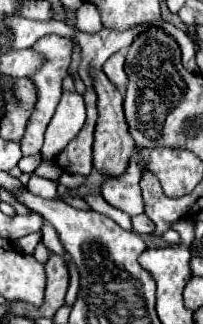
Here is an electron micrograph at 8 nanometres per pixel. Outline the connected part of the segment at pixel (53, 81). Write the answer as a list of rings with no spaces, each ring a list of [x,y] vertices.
[[[49,34],[49,36],[43,36],[37,40],[35,44],[35,50],[41,52],[45,56],[45,64],[41,70],[37,70],[31,80],[37,88],[37,106],[35,106],[35,112],[31,114],[31,120],[27,124],[27,132],[21,140],[21,150],[23,150],[23,156],[33,156],[33,154],[39,154],[41,152],[41,146],[43,146],[43,134],[45,134],[45,128],[49,124],[49,120],[53,118],[55,114],[55,108],[61,100],[61,82],[65,78],[65,72],[67,72],[67,66],[71,64],[71,40],[69,38],[63,38],[63,36],[57,36],[57,34]]]

